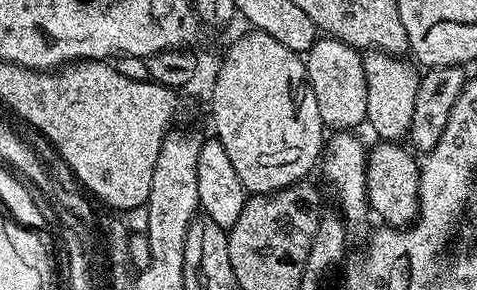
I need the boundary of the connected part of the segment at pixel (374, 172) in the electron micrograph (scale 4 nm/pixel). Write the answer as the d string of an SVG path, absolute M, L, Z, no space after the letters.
M383 140L368 149L367 194L374 217L381 219L382 225L390 228L408 228L421 211L419 206L419 178L421 165L418 157L404 143Z

